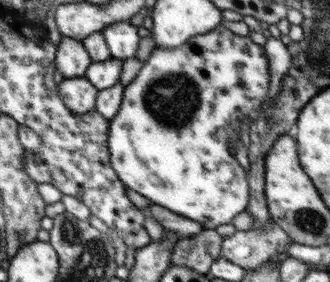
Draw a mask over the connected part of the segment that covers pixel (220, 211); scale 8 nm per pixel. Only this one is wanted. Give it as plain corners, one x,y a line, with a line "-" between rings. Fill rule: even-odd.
222,24
207,34
194,35
193,38
189,39
181,47
175,47
175,49
156,47
151,56
143,62
143,66
139,73
137,73
137,77
125,87
119,111
113,119
110,119
108,151
111,167
113,167
119,179
127,188
137,191
143,197
147,197
153,204
166,207
169,211
174,211
183,217
192,219
194,222
199,222
205,230
214,230
219,225
229,223
237,213
245,211
250,196
248,177
239,162
237,162
235,155
231,155
229,144
236,144
238,142
242,121
250,115
250,123
253,116
259,111
262,101
266,98
267,90
269,90
268,65
269,62
268,58
265,57
264,47
253,43
248,36
240,37
232,33

